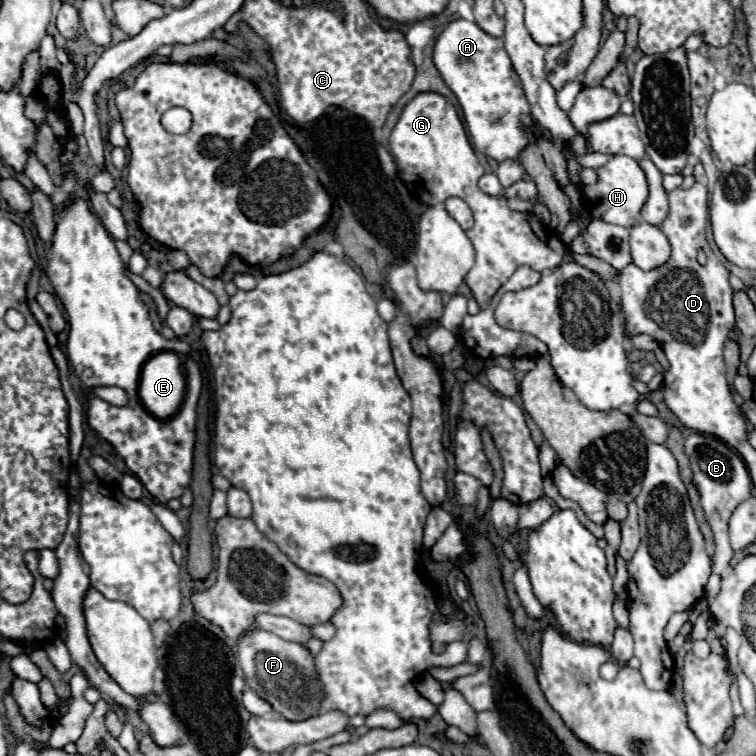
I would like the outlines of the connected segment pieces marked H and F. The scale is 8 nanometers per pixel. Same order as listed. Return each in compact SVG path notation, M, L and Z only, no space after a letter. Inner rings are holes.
M614 155L604 167L598 167L598 183L584 187L584 195L590 199L592 217L608 223L634 227L640 221L640 209L648 199L648 181L638 161L626 155Z
M252 629L238 641L236 657L244 669L250 689L272 703L272 709L280 717L288 721L300 721L322 713L320 699L324 697L324 687L320 687L320 679L316 679L314 657L306 645L284 641L270 631Z

